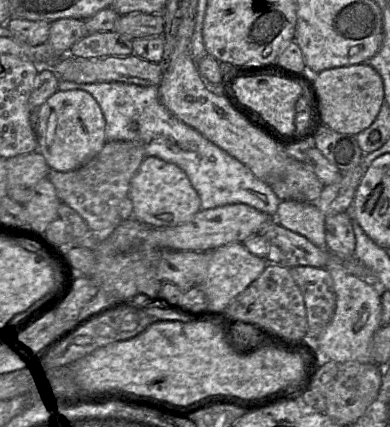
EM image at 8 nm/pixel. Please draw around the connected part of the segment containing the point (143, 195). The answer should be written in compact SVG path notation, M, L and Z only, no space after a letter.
M146 156L140 164L130 182L128 197L133 203L133 218L156 228L178 226L201 210L200 198L185 172L154 156Z

